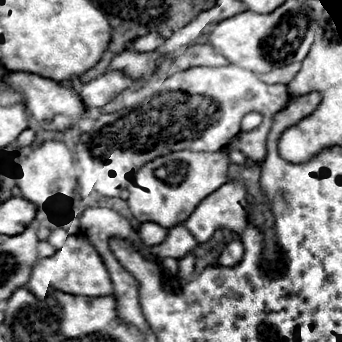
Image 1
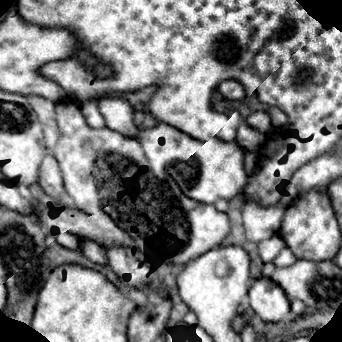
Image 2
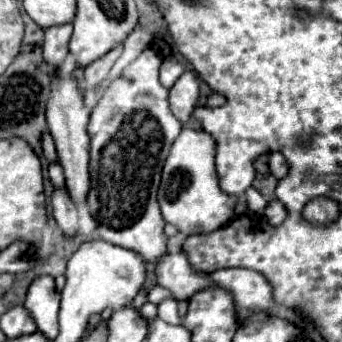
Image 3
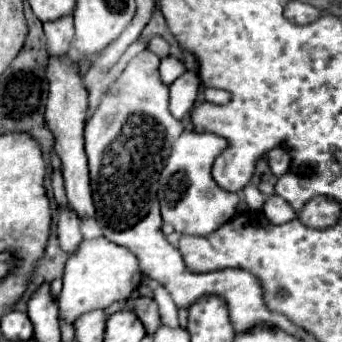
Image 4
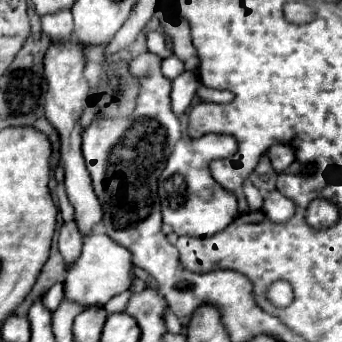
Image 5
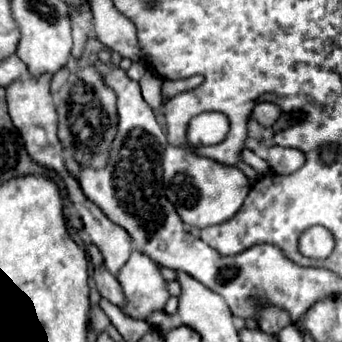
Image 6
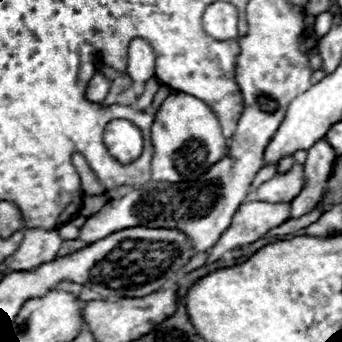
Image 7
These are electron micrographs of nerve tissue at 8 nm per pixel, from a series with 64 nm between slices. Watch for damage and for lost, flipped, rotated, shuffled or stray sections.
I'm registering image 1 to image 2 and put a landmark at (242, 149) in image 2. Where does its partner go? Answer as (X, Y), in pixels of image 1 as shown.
(169, 232)

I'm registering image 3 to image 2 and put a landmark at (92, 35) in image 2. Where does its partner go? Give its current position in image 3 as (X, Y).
(230, 24)

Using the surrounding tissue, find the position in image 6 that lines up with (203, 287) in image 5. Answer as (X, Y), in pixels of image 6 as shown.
(245, 266)

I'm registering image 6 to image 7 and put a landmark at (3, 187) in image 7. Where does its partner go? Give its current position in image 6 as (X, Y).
(180, 2)

